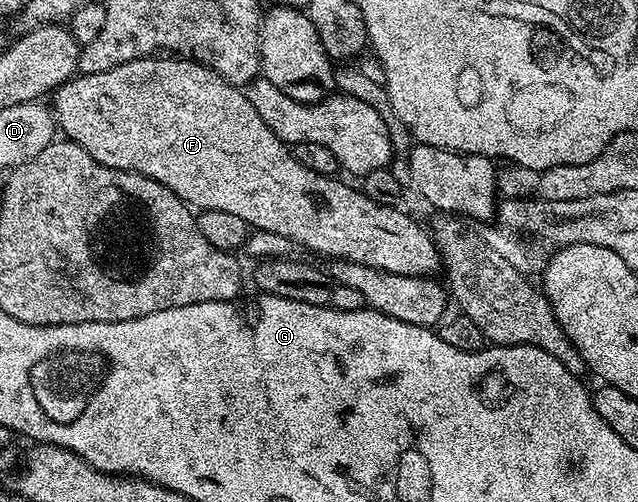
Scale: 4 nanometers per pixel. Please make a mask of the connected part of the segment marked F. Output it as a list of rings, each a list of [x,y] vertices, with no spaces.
[[[150,57],[127,61],[115,69],[107,69],[107,73],[78,74],[52,92],[52,99],[51,110],[55,116],[56,126],[64,138],[79,144],[84,151],[91,153],[91,157],[95,157],[95,161],[99,161],[103,165],[114,167],[120,171],[134,171],[140,175],[146,175],[148,179],[159,181],[164,187],[174,191],[190,208],[201,211],[235,213],[235,217],[243,217],[243,221],[247,221],[250,228],[267,233],[279,233],[279,237],[287,237],[291,242],[297,244],[298,248],[305,250],[306,247],[309,251],[330,255],[330,260],[333,261],[358,263],[400,275],[433,277],[438,274],[437,270],[439,272],[442,270],[443,255],[438,250],[432,234],[428,235],[411,216],[404,215],[401,209],[379,205],[367,198],[356,186],[348,187],[347,184],[340,183],[340,178],[320,175],[307,169],[307,165],[299,162],[296,154],[291,150],[290,144],[284,143],[282,139],[275,137],[275,133],[271,133],[271,129],[267,129],[263,117],[259,117],[259,113],[255,113],[255,105],[251,105],[248,94],[238,84],[227,82],[220,73],[211,70],[204,63],[196,62],[189,57]]]

